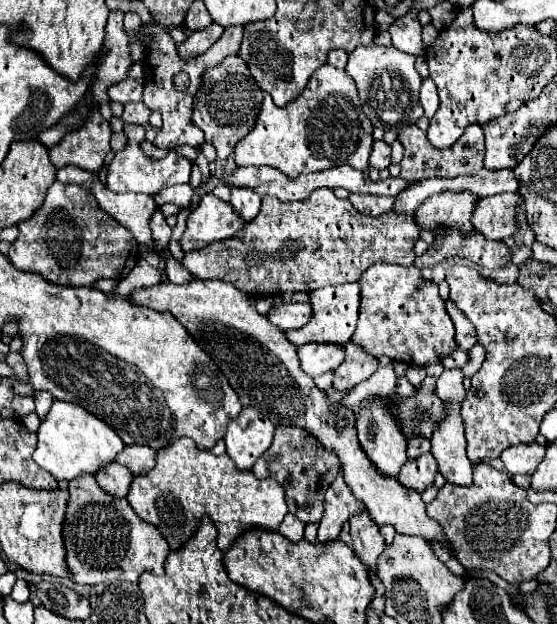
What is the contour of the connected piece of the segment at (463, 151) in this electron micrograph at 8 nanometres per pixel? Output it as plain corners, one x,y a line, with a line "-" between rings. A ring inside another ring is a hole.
479,124
467,126
465,134
449,148
435,148
427,142
427,134
413,126
405,126
405,130
399,130
399,140
405,148
403,160
401,160
401,178
407,182
419,182
425,178
457,178
457,176
471,176
477,174
477,170
483,168
483,154
485,154
485,140
483,130

